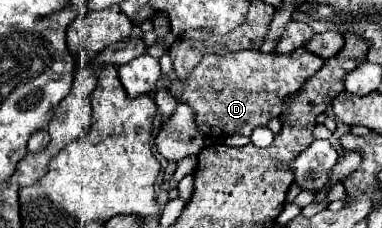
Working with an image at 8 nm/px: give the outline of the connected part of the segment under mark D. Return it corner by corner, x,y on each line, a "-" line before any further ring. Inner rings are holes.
300,48
294,54
262,54
260,50
242,50
232,52
230,56
204,56
188,82
176,80
168,90
176,96
178,102
186,102
194,108
196,124
204,132
204,136
214,140
222,140
232,132
250,136
254,128
266,126
268,120
278,118
282,112
284,96
296,92
312,74
316,74
324,66
324,62
324,58
314,56
306,48

